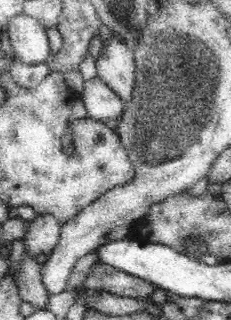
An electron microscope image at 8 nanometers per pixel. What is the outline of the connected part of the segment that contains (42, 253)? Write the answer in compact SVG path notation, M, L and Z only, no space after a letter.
M38 215L34 221L30 221L30 229L24 235L24 243L32 255L38 259L50 257L52 249L60 241L62 225L54 215Z

